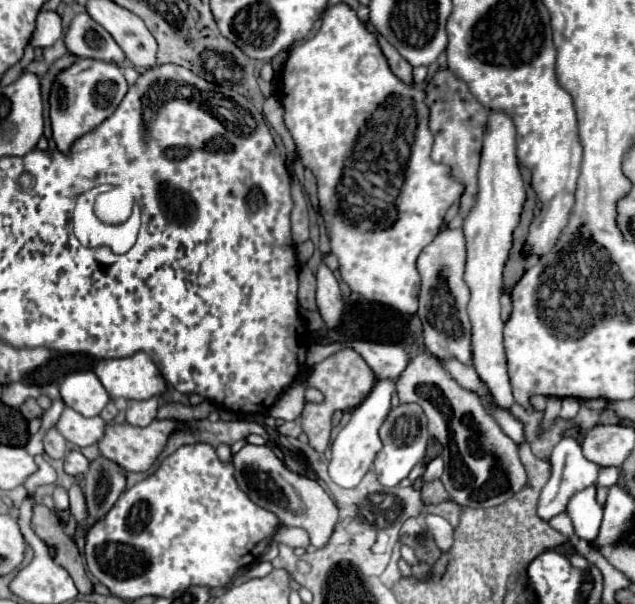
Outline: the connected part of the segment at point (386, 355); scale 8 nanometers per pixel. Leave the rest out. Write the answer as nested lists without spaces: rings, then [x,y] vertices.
[[[353,341],[351,349],[355,349],[365,359],[375,379],[395,379],[409,363],[409,357],[401,345]]]

